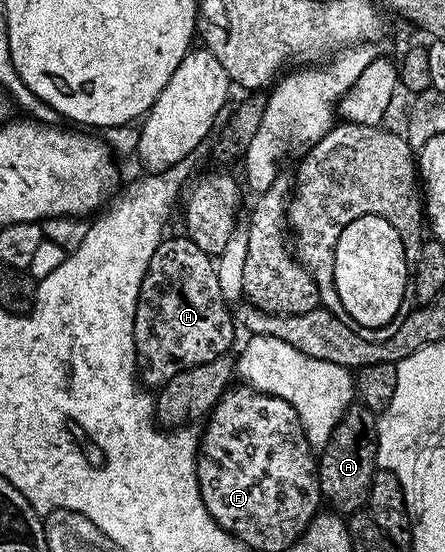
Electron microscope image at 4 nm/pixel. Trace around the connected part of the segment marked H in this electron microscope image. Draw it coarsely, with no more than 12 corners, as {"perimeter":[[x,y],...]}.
{"perimeter":[[162,239],[137,299],[140,383],[226,355],[214,257]]}

